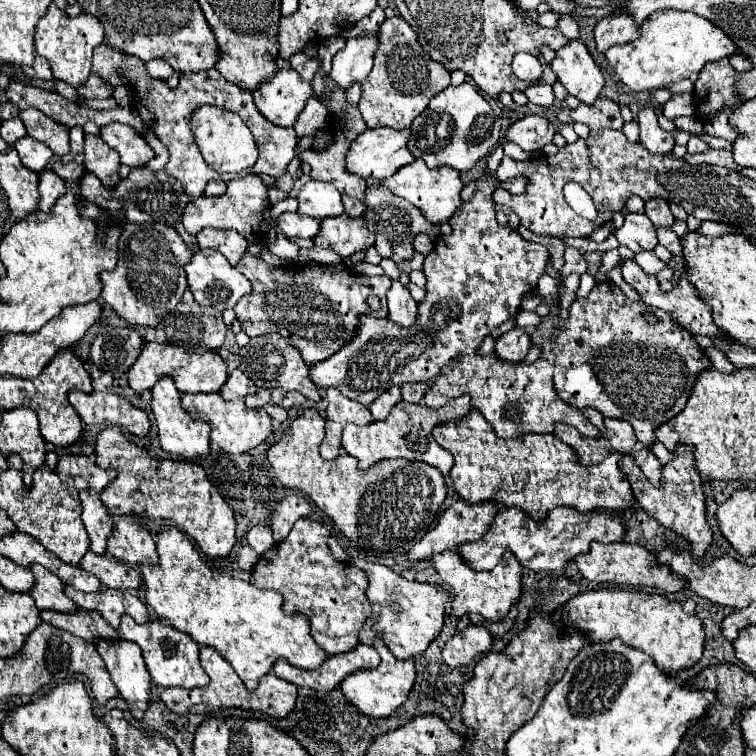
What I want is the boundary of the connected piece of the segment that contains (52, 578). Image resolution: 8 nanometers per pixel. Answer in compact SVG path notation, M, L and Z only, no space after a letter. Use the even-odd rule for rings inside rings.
M30 564L28 568L30 568L30 572L34 574L34 580L36 580L30 596L34 598L34 602L40 610L76 612L78 606L64 594L64 584L60 582L60 578L56 574L48 572L40 564Z

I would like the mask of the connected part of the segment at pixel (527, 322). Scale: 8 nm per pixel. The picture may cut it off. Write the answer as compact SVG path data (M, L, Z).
M520 310L516 314L516 326L520 326L520 330L526 330L528 334L534 334L534 330L538 330L538 324L540 322L542 322L542 318L536 312Z

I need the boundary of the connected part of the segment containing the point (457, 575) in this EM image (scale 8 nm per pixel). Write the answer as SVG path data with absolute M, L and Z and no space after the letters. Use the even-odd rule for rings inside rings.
M448 550L448 552L436 554L436 556L432 556L430 562L434 564L434 568L442 576L442 580L454 590L452 614L456 618L460 618L464 614L470 614L470 612L478 612L486 620L498 622L508 614L512 604L520 596L520 590L522 590L522 566L520 566L520 562L516 560L516 556L510 550L504 552L502 560L498 562L498 566L494 570L484 570L484 572L472 570L464 562L464 558L458 554L458 550Z

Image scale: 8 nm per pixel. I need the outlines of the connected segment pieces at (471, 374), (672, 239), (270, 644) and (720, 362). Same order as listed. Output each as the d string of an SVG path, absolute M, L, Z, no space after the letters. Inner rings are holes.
M460 354L460 358L448 362L440 376L430 384L424 394L424 402L430 408L444 406L450 398L468 394L472 398L472 406L482 412L482 416L492 424L494 432L500 438L518 438L520 434L544 434L554 432L556 422L564 422L574 426L582 436L598 436L600 430L590 424L590 420L556 394L552 386L552 362L540 358L532 364L518 362L508 364L492 354Z
M658 228L658 242L662 246L666 246L672 254L680 254L682 252L682 246L680 246L680 238L674 234L672 228Z
M164 526L156 534L156 548L158 548L158 564L138 564L142 574L142 584L146 588L146 604L152 606L152 610L164 618L170 626L190 634L198 644L216 648L234 668L234 672L240 676L240 680L246 684L248 690L254 690L260 676L268 674L278 658L286 658L290 664L312 670L318 668L326 660L326 652L312 640L310 636L310 624L304 616L286 616L282 612L282 596L272 590L258 590L246 580L232 578L228 574L222 574L220 570L212 570L196 550L196 546L190 542L190 538L180 532L174 526Z
M706 348L704 354L708 356L708 360L712 362L712 366L714 366L716 370L722 370L722 372L732 372L732 370L734 370L734 364L728 362L718 348Z

